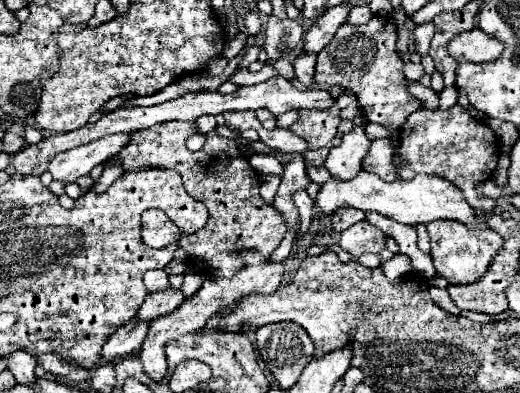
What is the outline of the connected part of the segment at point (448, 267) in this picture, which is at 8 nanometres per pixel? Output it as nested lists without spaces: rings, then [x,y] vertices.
[[[480,219],[480,225],[464,225],[460,221],[432,221],[426,225],[426,231],[432,245],[430,257],[438,275],[446,277],[448,283],[456,285],[468,285],[472,281],[478,281],[478,277],[486,273],[494,255],[502,249],[502,237],[496,235],[484,219]]]

